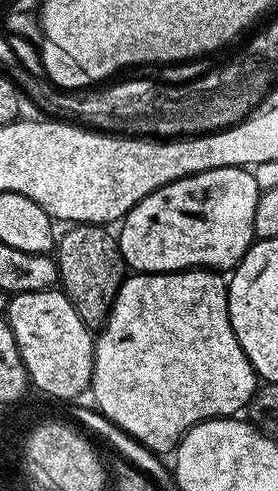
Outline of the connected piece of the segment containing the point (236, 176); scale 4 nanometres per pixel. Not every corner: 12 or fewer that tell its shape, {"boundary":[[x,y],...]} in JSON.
{"boundary":[[217,167],[138,201],[117,229],[140,273],[234,269],[261,184]]}

